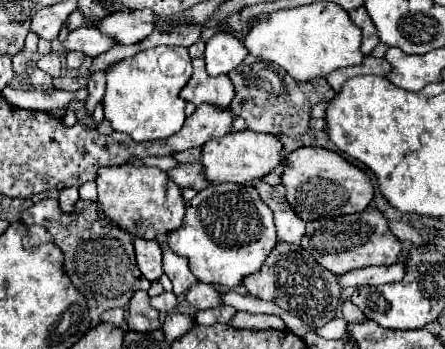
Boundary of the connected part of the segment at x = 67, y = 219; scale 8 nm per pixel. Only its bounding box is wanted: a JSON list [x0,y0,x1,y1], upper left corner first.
[22,198,150,326]

